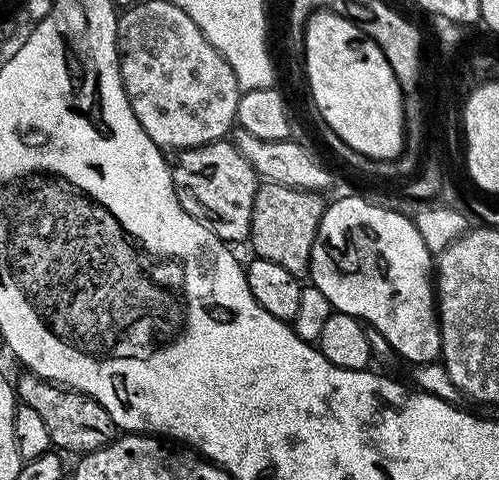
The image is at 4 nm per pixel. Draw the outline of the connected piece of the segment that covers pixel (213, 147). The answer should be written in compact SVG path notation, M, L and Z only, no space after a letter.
M223 138L205 144L199 148L184 148L177 153L178 161L173 161L172 175L175 185L179 189L187 188L190 196L206 212L211 212L218 221L212 224L214 232L220 239L237 246L238 243L249 241L250 227L252 226L252 202L256 202L256 190L260 183L260 177L253 166L240 154L240 150L229 139Z

